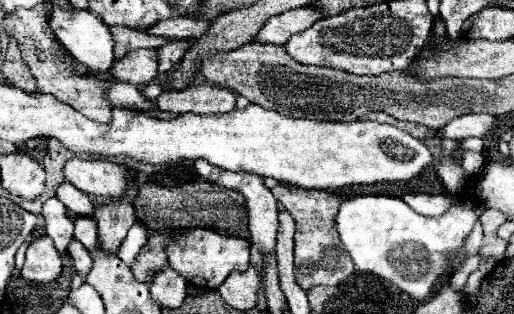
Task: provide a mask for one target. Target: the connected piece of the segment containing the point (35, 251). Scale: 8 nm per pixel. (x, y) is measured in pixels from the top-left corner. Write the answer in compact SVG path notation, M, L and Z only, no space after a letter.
M40 236L30 242L26 250L26 262L20 270L20 276L26 282L48 284L54 282L62 272L62 256L56 250L52 238Z

